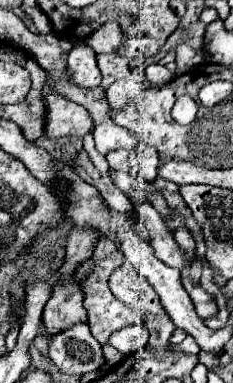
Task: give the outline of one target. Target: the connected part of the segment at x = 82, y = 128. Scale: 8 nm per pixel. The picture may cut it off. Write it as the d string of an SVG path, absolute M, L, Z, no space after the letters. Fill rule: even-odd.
M48 78L44 88L44 98L48 102L46 112L46 136L58 138L58 136L86 136L94 130L94 122L86 108L68 102L66 98L58 96L54 92L54 80Z

